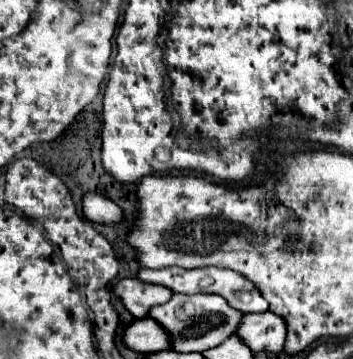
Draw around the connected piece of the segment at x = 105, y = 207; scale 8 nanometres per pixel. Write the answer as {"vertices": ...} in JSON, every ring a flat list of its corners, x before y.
{"vertices":[[87,194,83,198,83,214,87,220,97,222,97,224,121,224,123,222,123,210,115,202,99,194]]}

